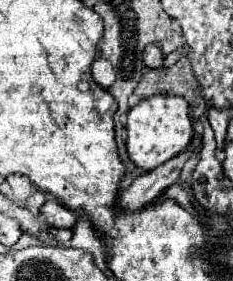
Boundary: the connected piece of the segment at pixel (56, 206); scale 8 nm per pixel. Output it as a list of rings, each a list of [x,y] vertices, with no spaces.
[[[53,198],[43,204],[41,212],[45,214],[47,224],[53,226],[53,228],[71,228],[75,224],[75,220],[77,220],[73,210],[69,210],[67,206],[63,206],[61,202],[57,202]]]

